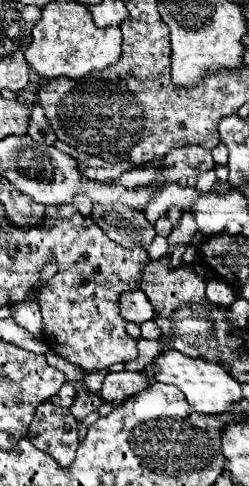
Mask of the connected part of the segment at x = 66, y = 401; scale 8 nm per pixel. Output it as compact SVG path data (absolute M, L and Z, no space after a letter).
M65 382L63 384L63 388L55 394L55 396L51 396L51 402L53 404L59 404L59 406L71 406L73 404L73 400L75 400L75 394L77 394L77 390L75 390L75 386L71 384L71 382Z

